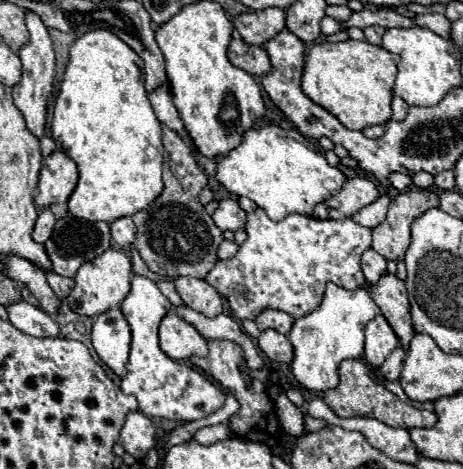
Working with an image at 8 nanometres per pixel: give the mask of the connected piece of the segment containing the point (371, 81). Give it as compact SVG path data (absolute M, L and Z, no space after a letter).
M344 41L344 43L316 43L306 53L302 91L314 103L330 111L348 129L364 129L370 125L386 123L392 115L392 87L396 79L398 57L380 45L368 41Z

